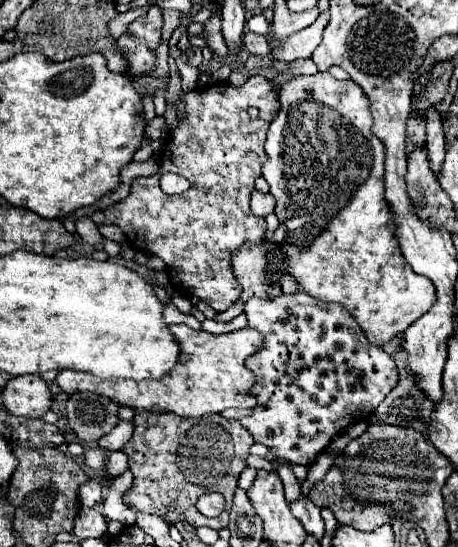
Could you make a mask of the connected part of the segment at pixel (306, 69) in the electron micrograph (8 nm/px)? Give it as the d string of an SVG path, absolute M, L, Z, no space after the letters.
M311 58L308 59L297 59L291 62L291 70L287 73L279 74L276 80L271 81L272 87L276 92L279 91L281 85L293 78L300 75L313 75L318 72L317 66Z

